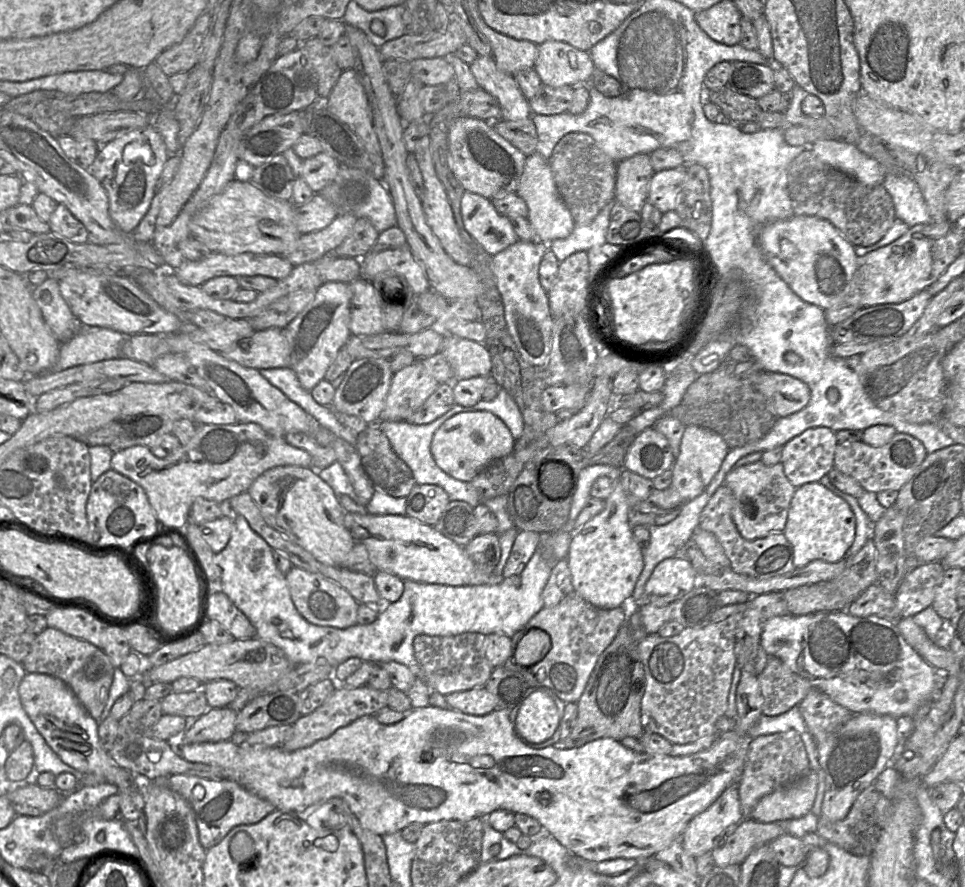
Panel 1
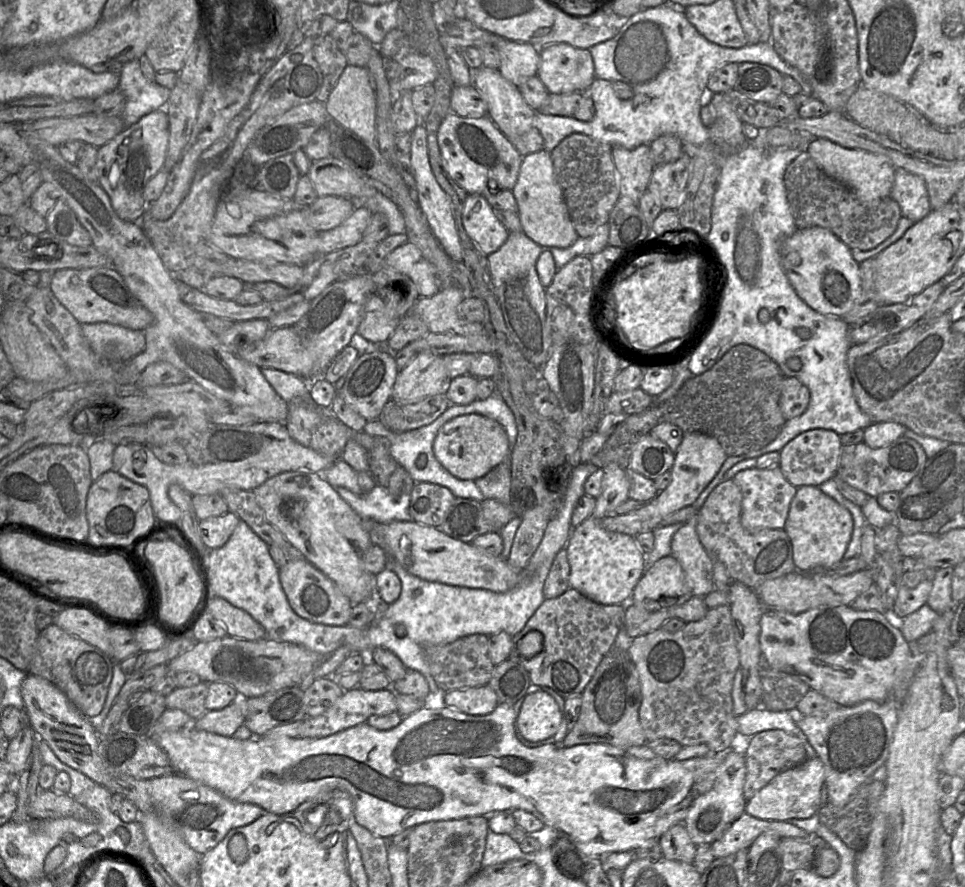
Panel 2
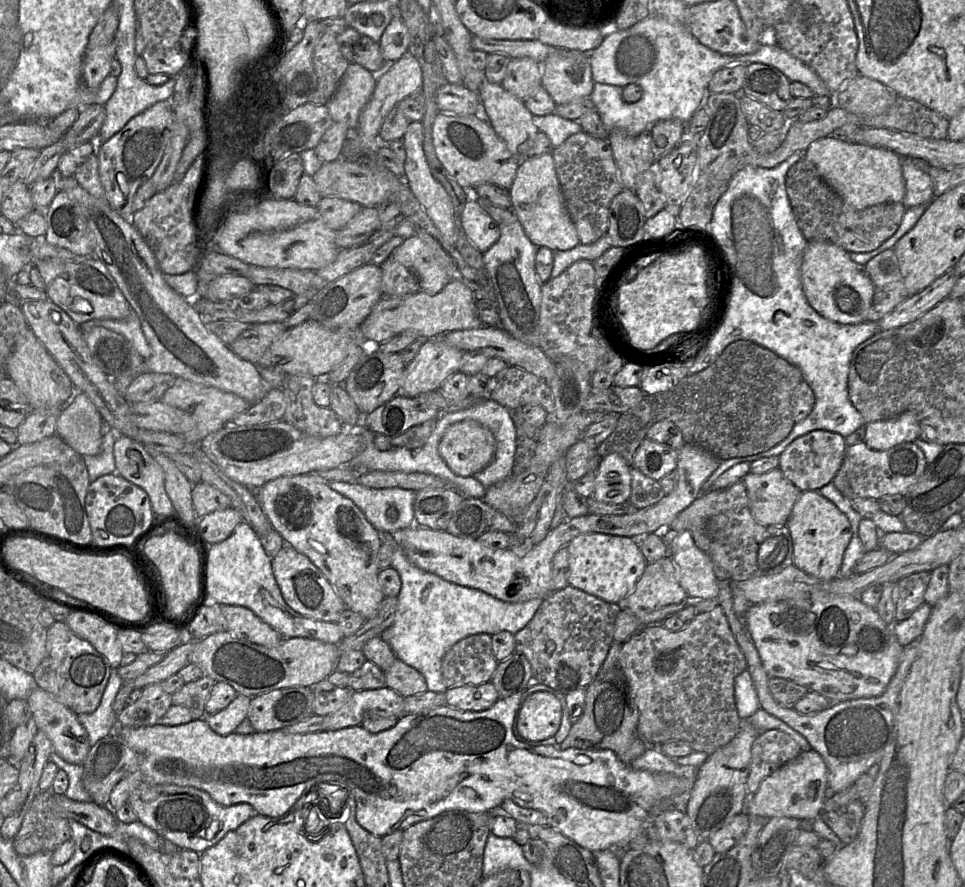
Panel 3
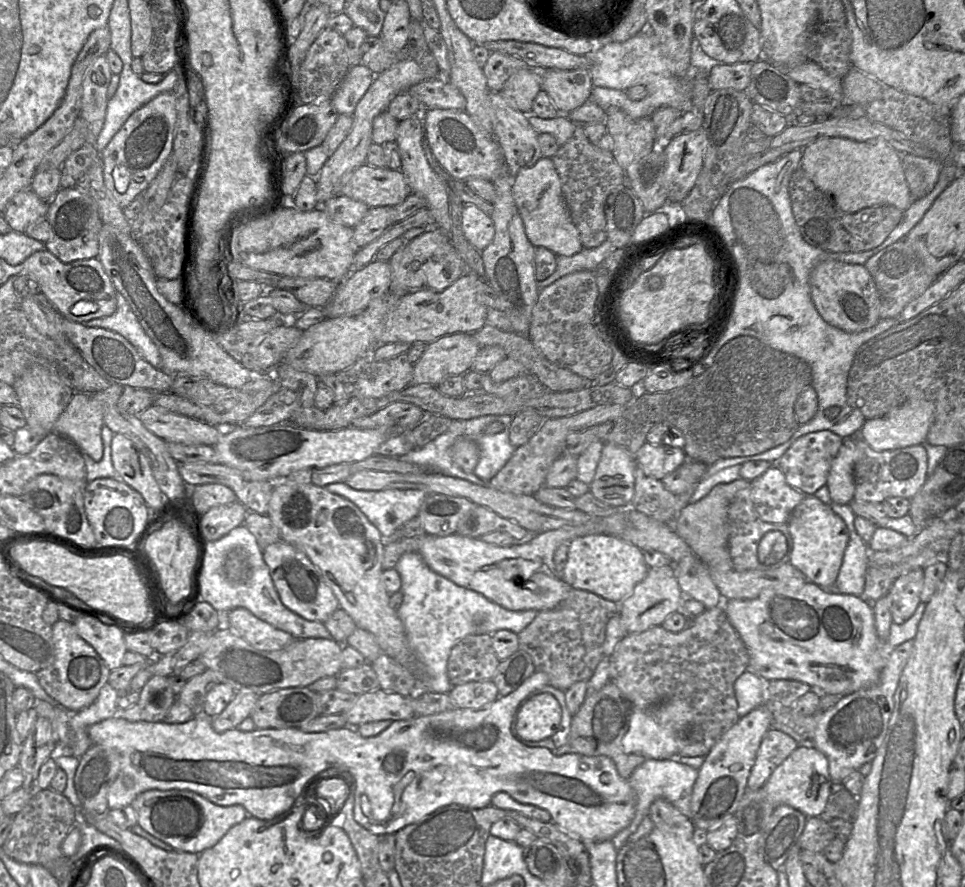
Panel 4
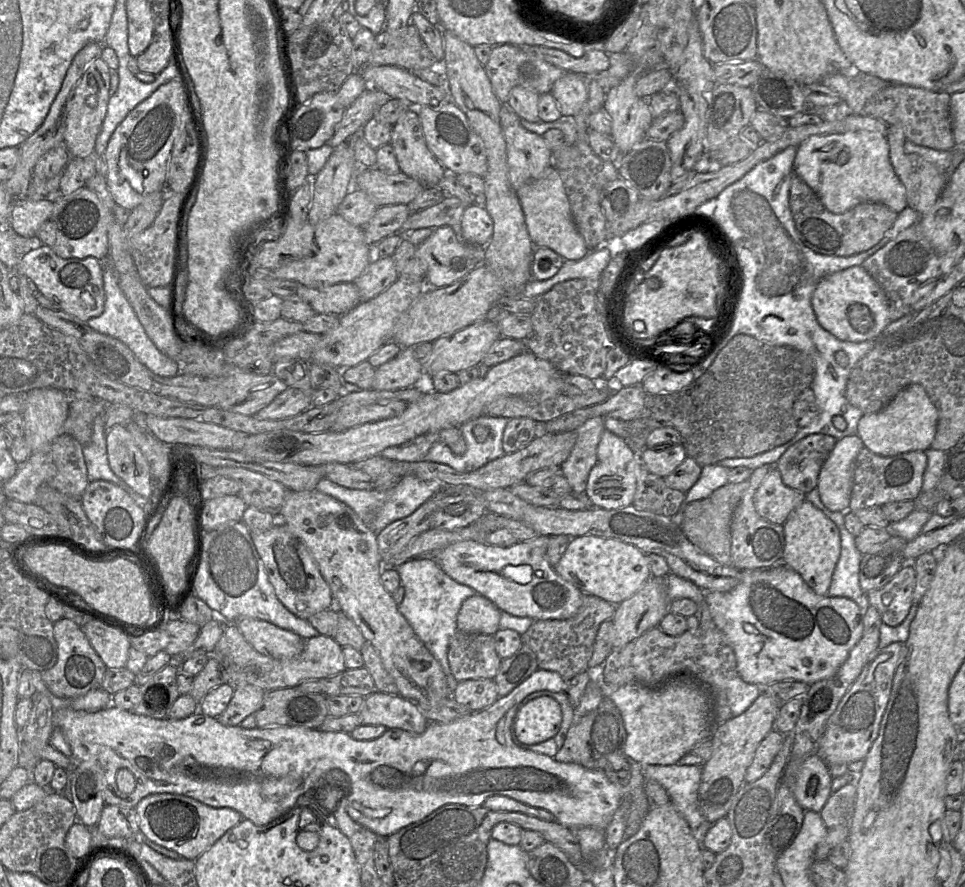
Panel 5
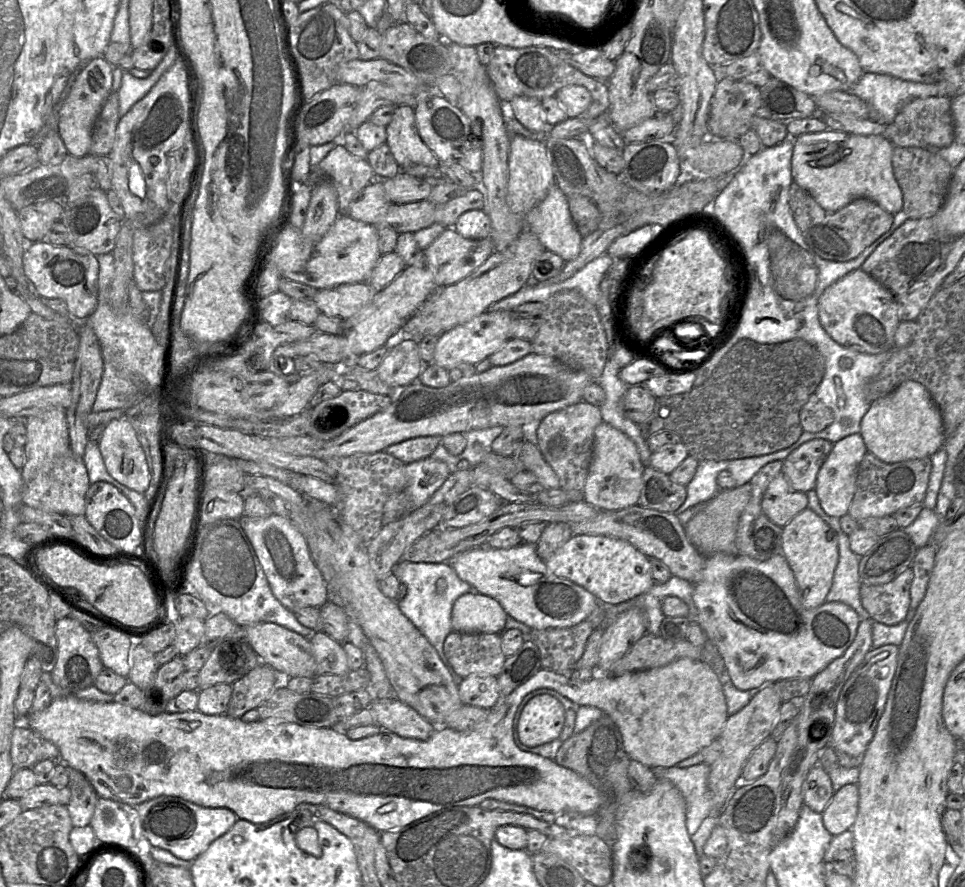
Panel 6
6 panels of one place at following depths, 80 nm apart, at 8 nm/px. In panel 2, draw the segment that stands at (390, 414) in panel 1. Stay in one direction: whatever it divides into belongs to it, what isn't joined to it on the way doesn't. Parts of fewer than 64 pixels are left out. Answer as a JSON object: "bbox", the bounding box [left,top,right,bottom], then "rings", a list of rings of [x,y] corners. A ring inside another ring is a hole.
{"bbox":[391,352,448,405],"rings":[[[418,352],[396,377],[391,400],[406,405],[445,389],[448,373],[443,356]]]}

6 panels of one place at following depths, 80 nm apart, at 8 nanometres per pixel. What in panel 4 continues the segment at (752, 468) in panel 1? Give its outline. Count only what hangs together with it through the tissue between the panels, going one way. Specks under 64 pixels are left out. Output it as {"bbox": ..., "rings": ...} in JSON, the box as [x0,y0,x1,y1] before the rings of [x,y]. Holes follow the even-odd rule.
{"bbox":[750,465,805,524],"rings":[[[777,465],[750,481],[751,498],[759,518],[771,524],[787,524],[805,495],[788,485]]]}

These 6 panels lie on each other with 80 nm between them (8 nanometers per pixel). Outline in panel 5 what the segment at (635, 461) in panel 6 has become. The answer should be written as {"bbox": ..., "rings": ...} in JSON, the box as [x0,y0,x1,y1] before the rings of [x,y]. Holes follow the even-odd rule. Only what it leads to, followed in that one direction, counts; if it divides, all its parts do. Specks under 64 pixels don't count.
{"bbox":[586,430,637,510],"rings":[[[604,430],[597,449],[597,462],[588,477],[586,495],[594,508],[606,510],[624,508],[633,503],[637,485],[635,453],[626,441],[609,430]]]}

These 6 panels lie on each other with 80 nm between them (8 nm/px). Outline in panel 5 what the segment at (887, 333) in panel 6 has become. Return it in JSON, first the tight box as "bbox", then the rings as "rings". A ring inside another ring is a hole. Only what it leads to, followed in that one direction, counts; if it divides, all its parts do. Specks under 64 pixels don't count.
{"bbox":[811,265,891,342],"rings":[[[861,265],[823,277],[812,294],[811,304],[819,324],[843,341],[863,342],[877,339],[891,322],[884,291]]]}

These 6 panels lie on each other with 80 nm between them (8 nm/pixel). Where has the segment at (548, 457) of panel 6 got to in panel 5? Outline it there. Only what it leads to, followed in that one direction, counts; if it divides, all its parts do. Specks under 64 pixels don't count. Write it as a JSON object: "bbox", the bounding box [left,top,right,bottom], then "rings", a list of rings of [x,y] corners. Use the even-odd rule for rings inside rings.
{"bbox":[560,417,604,493],"rings":[[[603,417],[591,418],[576,429],[576,443],[560,466],[560,473],[575,493],[584,493],[586,490],[589,473],[597,462],[598,444],[604,430]]]}

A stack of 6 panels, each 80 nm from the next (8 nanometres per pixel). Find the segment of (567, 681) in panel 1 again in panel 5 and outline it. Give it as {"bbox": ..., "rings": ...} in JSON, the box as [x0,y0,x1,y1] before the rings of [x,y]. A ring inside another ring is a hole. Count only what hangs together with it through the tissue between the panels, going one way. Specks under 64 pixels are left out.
{"bbox":[521,593,616,681],"rings":[[[583,593],[582,604],[574,616],[564,620],[535,620],[521,635],[522,644],[535,653],[539,669],[555,671],[569,681],[587,671],[598,629],[601,623],[613,618],[615,611],[616,605]]]}

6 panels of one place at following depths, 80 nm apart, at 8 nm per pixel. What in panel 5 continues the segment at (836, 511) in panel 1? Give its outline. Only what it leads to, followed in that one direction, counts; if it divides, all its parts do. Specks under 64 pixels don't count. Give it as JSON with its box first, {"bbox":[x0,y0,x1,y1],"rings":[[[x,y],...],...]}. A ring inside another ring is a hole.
{"bbox":[783,500,841,595],"rings":[[[805,500],[783,524],[783,530],[785,537],[783,564],[797,572],[816,594],[827,595],[841,552],[838,527],[821,510]]]}

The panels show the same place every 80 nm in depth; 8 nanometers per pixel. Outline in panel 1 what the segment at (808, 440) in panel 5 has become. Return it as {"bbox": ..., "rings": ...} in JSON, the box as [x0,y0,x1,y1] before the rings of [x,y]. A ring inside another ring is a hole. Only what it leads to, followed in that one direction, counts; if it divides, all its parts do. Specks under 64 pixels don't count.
{"bbox":[780,427,837,488],"rings":[[[828,427],[809,428],[785,443],[780,462],[789,482],[795,488],[819,482],[834,467],[837,443]]]}

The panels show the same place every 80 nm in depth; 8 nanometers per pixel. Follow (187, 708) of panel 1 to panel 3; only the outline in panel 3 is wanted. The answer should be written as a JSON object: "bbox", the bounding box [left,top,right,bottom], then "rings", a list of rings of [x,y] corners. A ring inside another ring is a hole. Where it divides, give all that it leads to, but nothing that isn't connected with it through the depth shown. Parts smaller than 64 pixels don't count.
{"bbox":[172,675,215,720],"rings":[[[207,675],[185,683],[180,690],[172,694],[172,705],[187,707],[193,720],[203,719],[206,715],[205,704],[214,684],[215,681]]]}

